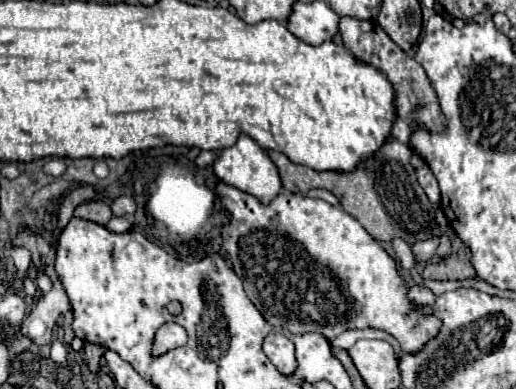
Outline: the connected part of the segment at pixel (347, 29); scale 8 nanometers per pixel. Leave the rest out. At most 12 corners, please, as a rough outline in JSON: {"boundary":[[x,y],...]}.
{"boundary":[[340,17],[344,45],[396,89],[392,135],[446,131],[422,65],[376,21]]}

